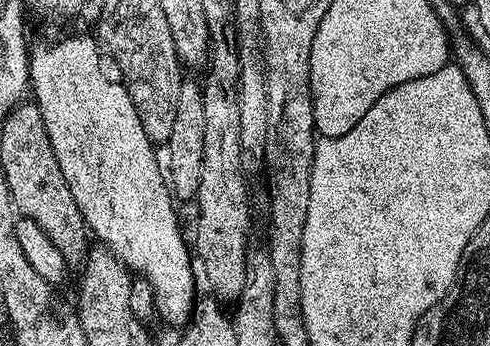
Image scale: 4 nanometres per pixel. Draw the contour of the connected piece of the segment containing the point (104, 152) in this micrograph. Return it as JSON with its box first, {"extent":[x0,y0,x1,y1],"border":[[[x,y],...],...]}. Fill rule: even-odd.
{"extent":[29,37,195,326],"border":[[[89,37],[54,40],[44,51],[34,48],[29,54],[29,79],[32,96],[37,96],[35,104],[43,115],[43,123],[55,151],[55,159],[59,159],[59,167],[67,187],[75,197],[88,232],[94,238],[97,236],[101,240],[98,242],[103,243],[104,248],[113,253],[130,274],[142,273],[149,280],[153,297],[157,300],[157,309],[167,324],[184,326],[195,304],[192,269],[195,261],[190,246],[189,249],[185,246],[185,237],[177,222],[178,206],[167,184],[162,162],[161,165],[157,162],[158,150],[147,139],[129,92],[120,80],[113,78],[112,81],[101,70],[97,45]]]}

